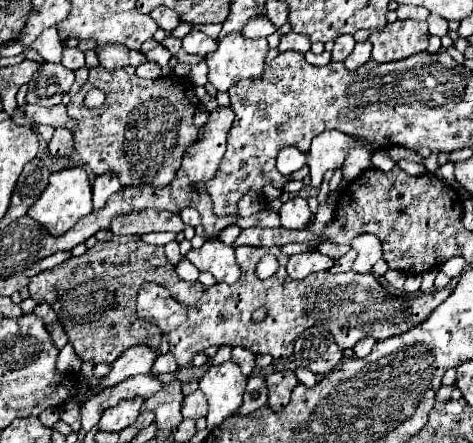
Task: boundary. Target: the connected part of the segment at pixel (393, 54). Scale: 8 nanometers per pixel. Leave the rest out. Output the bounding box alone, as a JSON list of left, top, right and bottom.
[370,19,430,63]

